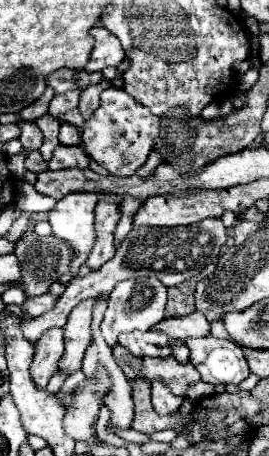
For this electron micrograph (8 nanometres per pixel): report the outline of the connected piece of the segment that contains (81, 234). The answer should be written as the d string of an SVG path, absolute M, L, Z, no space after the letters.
M70 193L56 203L48 213L52 225L52 235L64 239L74 255L70 263L70 273L76 275L80 265L92 251L94 243L94 205L98 195L94 193Z

